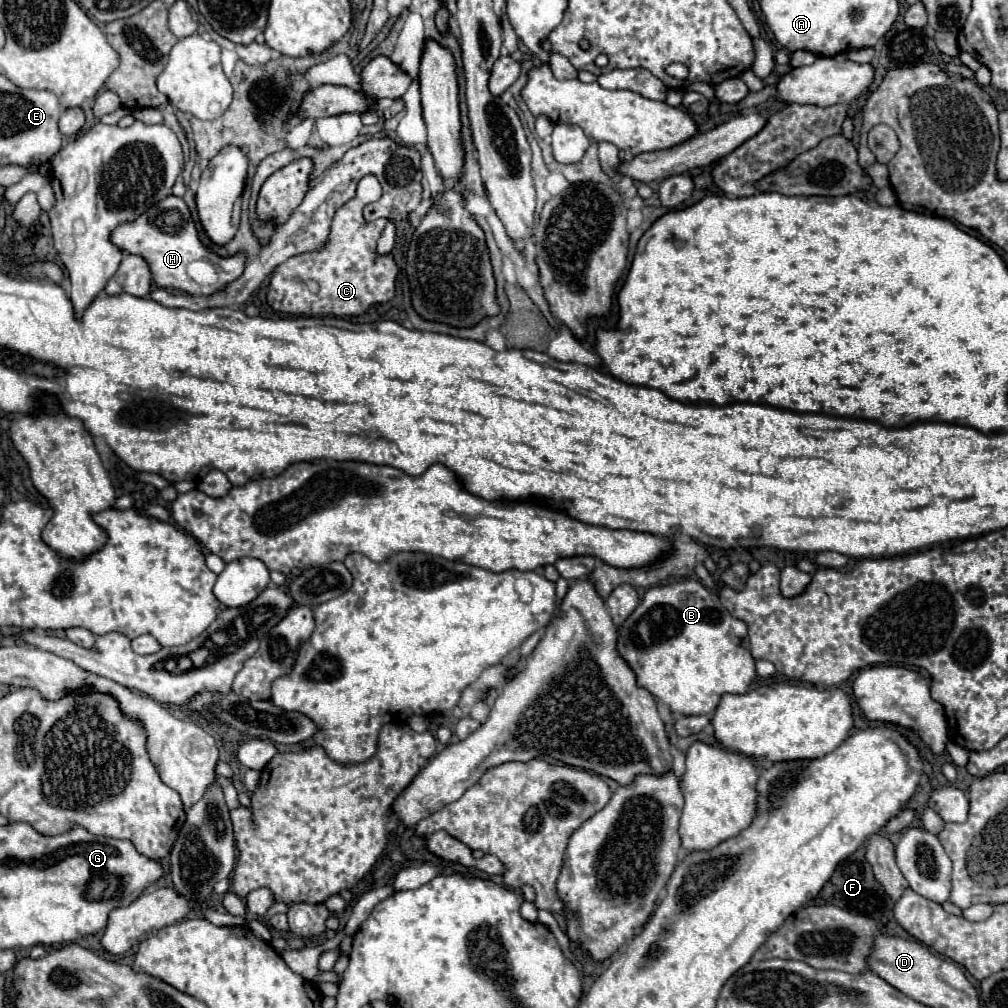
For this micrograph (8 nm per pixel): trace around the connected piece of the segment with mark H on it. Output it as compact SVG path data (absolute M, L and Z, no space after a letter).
M168 196L166 200L152 206L138 220L120 224L112 232L112 242L128 254L140 254L142 258L146 258L156 286L180 290L194 296L212 296L214 292L224 290L230 282L242 276L246 266L244 252L222 258L208 246L204 246L186 202L178 196Z

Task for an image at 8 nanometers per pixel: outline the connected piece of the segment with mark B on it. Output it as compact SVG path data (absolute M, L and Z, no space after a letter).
M696 578L670 582L666 586L650 588L638 608L618 628L618 652L634 670L638 684L650 690L676 714L712 714L722 694L744 694L756 678L756 660L750 654L748 626L734 618L718 600L714 590L702 586Z

